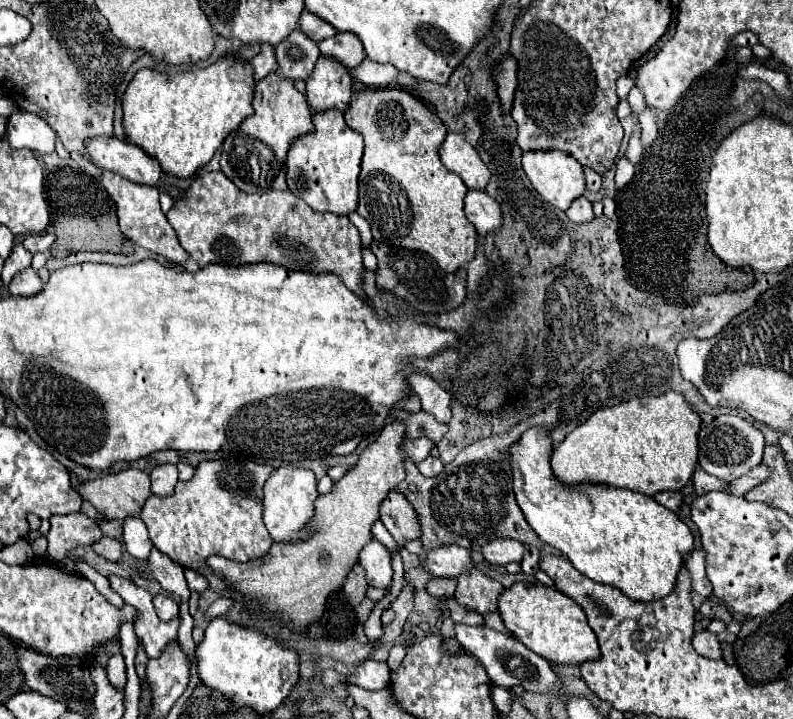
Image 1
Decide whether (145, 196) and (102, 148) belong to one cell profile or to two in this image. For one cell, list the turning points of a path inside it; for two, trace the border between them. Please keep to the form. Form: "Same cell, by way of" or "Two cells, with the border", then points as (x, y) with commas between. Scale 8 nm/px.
Two cells, with the border (100, 169), (111, 171), (112, 173), (125, 177), (127, 180), (133, 181), (134, 183), (156, 186)

